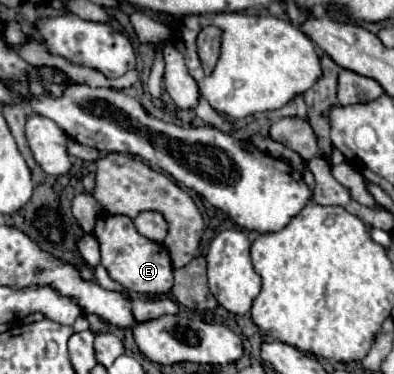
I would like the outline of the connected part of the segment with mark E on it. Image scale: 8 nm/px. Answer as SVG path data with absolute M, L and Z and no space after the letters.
M101 215L93 235L101 245L101 265L113 281L119 281L129 293L167 293L173 287L171 259L163 245L141 237L129 217Z

